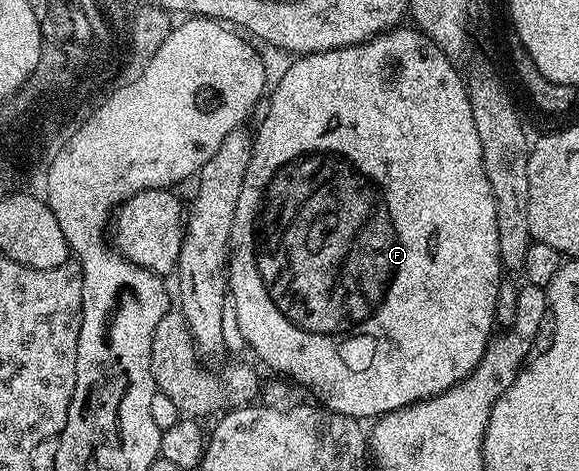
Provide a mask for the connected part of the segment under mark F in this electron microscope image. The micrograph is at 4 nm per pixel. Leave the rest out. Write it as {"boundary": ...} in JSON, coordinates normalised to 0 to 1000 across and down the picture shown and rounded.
{"boundary":[[[689,53],[679,62],[668,62],[658,74],[644,74],[641,83],[627,91],[582,100],[544,117],[525,117],[506,127],[509,134],[482,163],[480,178],[475,185],[472,178],[463,202],[463,217],[458,221],[458,227],[461,225],[459,246],[454,248],[453,263],[446,270],[446,287],[442,278],[437,289],[428,367],[421,376],[421,401],[415,401],[415,435],[408,435],[408,461],[397,497],[394,635],[408,656],[408,690],[415,690],[415,707],[421,715],[425,737],[439,743],[473,786],[473,792],[509,815],[515,811],[522,822],[530,822],[549,845],[544,849],[563,870],[579,873],[620,894],[644,894],[660,881],[687,873],[693,864],[753,843],[760,834],[781,826],[781,817],[788,817],[801,800],[808,800],[815,792],[815,783],[822,783],[829,758],[836,758],[836,741],[846,730],[848,718],[855,709],[853,667],[857,665],[858,614],[870,590],[870,569],[864,546],[864,503],[857,503],[857,427],[850,418],[850,393],[843,393],[843,376],[836,367],[829,282],[822,282],[822,257],[815,248],[815,223],[807,178],[801,174],[800,161],[798,168],[791,161],[791,142],[741,76],[713,55],[701,55]]]}

